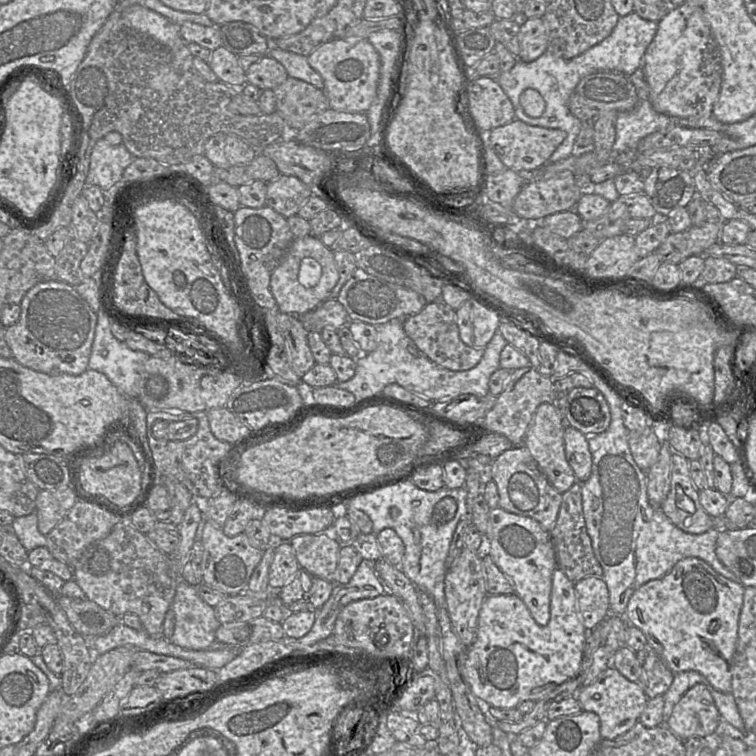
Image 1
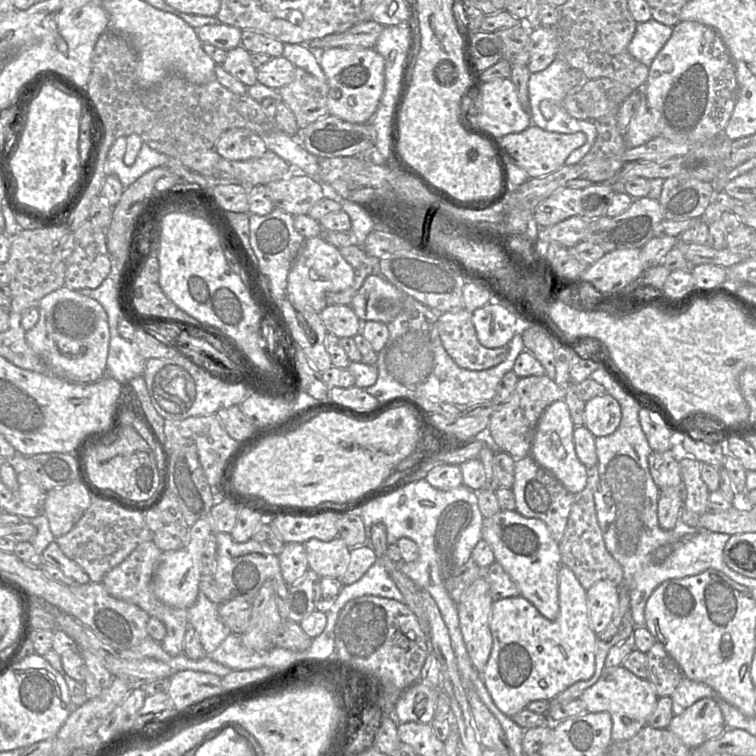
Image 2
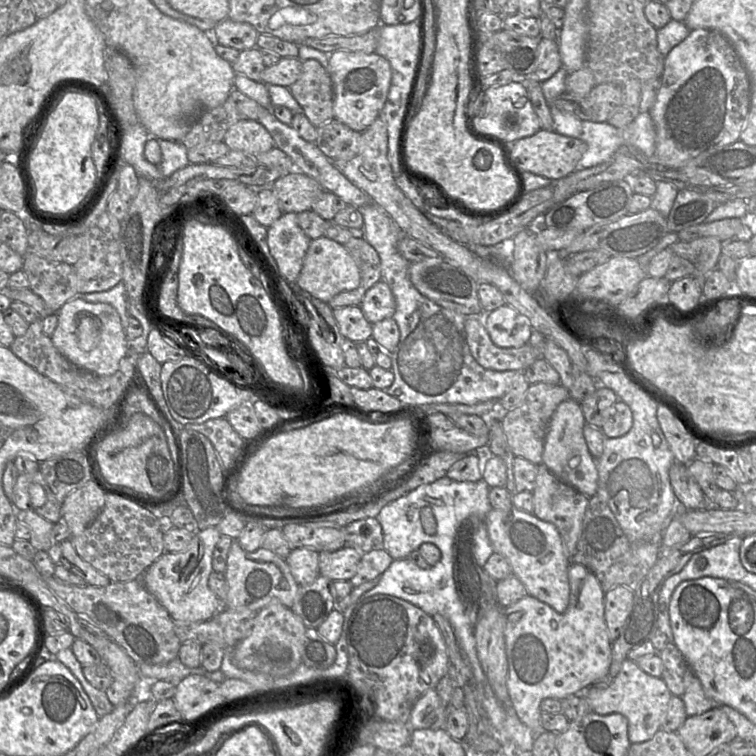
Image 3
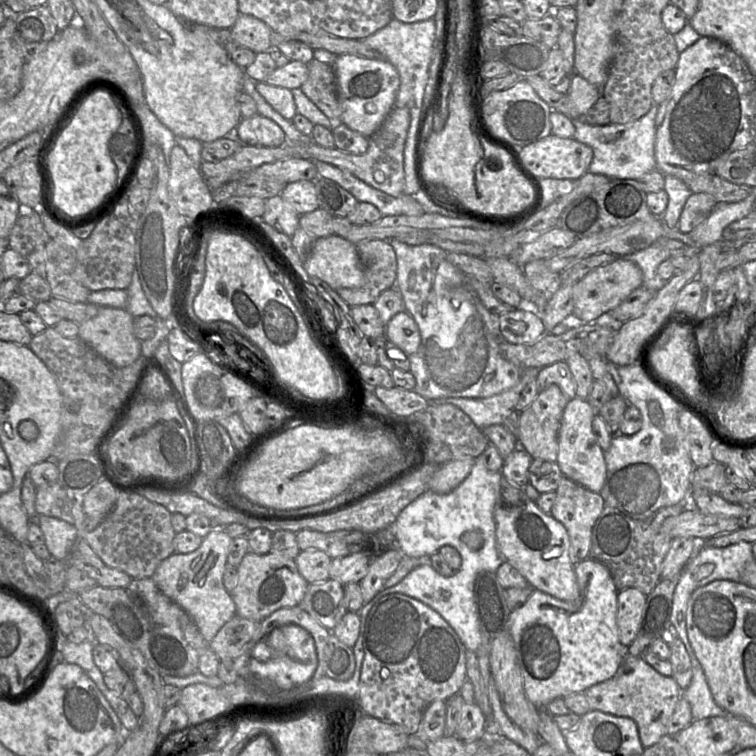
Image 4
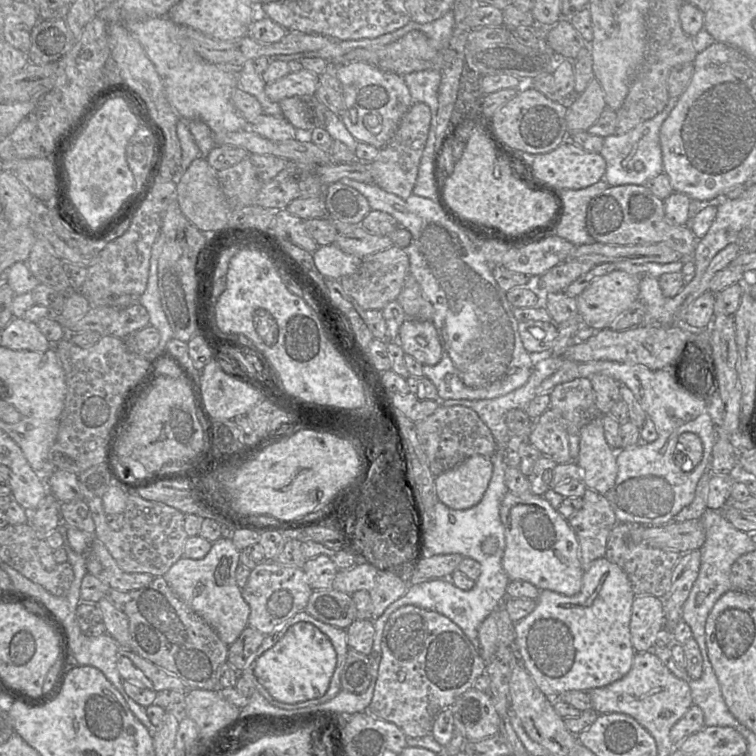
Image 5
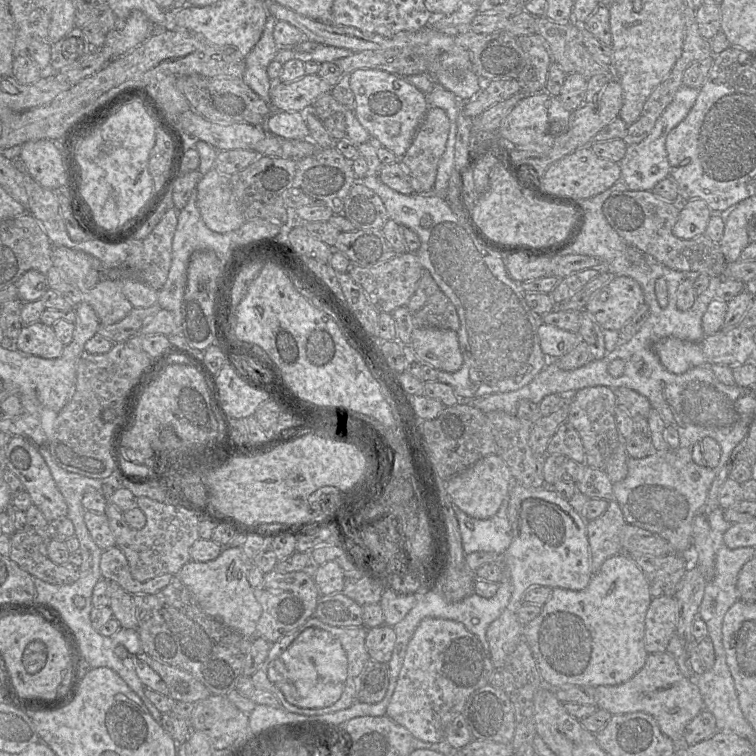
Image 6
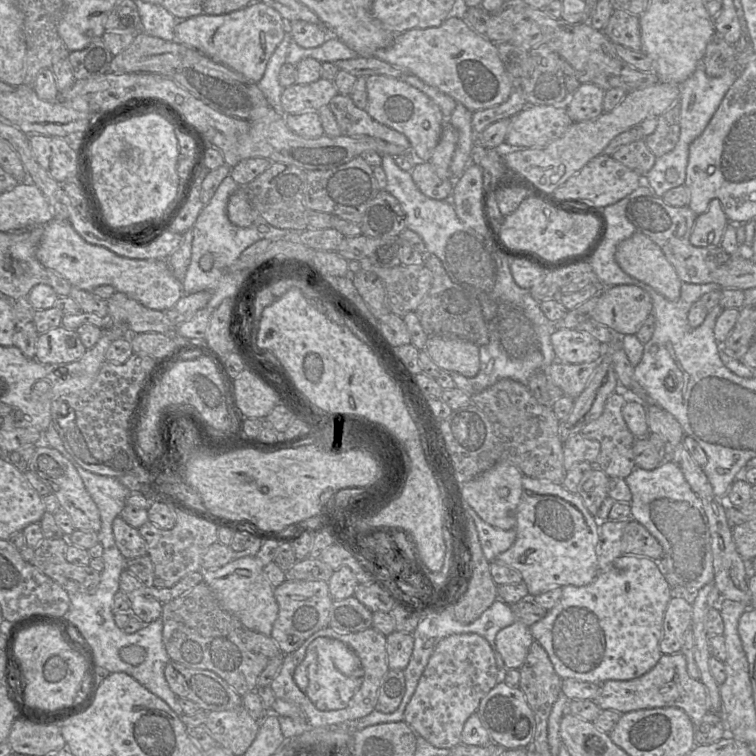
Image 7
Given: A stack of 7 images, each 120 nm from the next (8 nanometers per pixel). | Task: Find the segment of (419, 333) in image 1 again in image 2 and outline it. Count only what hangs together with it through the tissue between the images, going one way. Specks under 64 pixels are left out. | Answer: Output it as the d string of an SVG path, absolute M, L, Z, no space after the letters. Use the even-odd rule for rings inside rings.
M455 308L437 312L441 344L460 366L469 370L486 370L504 360L507 348L487 348L479 343L470 311Z

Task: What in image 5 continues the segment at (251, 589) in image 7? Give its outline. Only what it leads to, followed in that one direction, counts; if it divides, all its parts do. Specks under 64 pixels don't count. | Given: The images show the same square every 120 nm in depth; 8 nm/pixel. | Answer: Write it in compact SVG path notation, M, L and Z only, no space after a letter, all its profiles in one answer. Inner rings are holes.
M221 537L212 542L212 547L204 558L182 557L163 575L174 593L209 623L227 645L235 642L248 626L250 615L250 607L236 581L236 569L240 564L239 552L230 539Z

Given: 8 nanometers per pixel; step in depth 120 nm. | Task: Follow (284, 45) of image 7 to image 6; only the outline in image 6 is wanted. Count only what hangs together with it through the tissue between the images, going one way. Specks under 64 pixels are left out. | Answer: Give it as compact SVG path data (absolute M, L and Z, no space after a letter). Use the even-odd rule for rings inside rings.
M269 16L261 38L246 57L246 68L242 80L267 104L270 103L272 81L268 77L267 67L275 60L279 49L273 38L275 19Z

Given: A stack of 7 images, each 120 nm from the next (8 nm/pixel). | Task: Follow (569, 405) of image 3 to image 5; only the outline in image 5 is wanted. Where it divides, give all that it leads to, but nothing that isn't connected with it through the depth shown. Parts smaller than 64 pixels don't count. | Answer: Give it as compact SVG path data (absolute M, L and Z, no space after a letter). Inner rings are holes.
M601 417L581 429L575 463L584 473L587 489L605 495L613 487L617 476L616 454L605 440Z

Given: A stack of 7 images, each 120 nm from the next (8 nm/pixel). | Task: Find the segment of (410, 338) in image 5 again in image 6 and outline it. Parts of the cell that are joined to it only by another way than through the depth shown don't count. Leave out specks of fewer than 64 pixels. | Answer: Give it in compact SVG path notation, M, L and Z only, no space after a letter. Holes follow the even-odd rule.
M416 327L411 345L421 361L439 371L454 373L462 367L463 355L455 331Z

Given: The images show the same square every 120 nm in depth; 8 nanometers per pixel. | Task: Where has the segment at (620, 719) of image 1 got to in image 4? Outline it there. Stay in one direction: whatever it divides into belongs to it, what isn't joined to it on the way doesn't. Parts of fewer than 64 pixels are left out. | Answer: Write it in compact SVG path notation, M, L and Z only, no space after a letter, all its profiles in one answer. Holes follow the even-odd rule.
M642 656L625 657L617 674L584 691L591 710L629 717L637 724L639 738L648 748L665 735L665 726L672 716L676 704L682 697L682 691L671 676L663 676L650 666Z

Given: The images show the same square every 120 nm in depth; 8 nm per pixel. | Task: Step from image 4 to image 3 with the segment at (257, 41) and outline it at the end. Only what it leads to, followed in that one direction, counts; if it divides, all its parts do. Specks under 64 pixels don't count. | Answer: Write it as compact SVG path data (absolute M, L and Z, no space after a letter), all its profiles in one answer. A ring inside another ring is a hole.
M229 18L217 23L210 33L216 43L243 51L256 47L258 31L245 22Z

